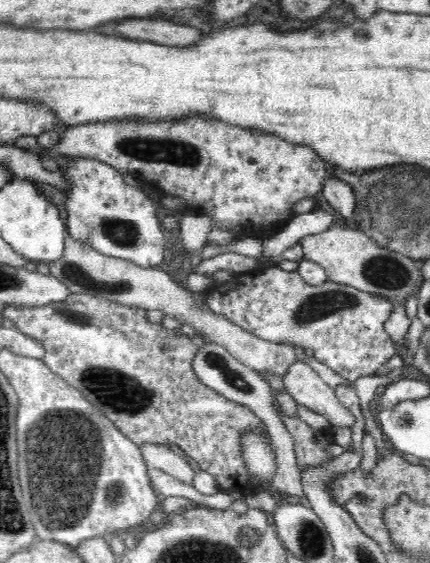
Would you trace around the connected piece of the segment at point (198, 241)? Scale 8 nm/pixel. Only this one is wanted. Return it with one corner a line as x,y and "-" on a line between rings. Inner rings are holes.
192,212
183,213
183,218
180,222
180,236
182,246
191,257
192,264
202,262
198,252
206,246
208,243
207,234
214,228
215,222
209,216

